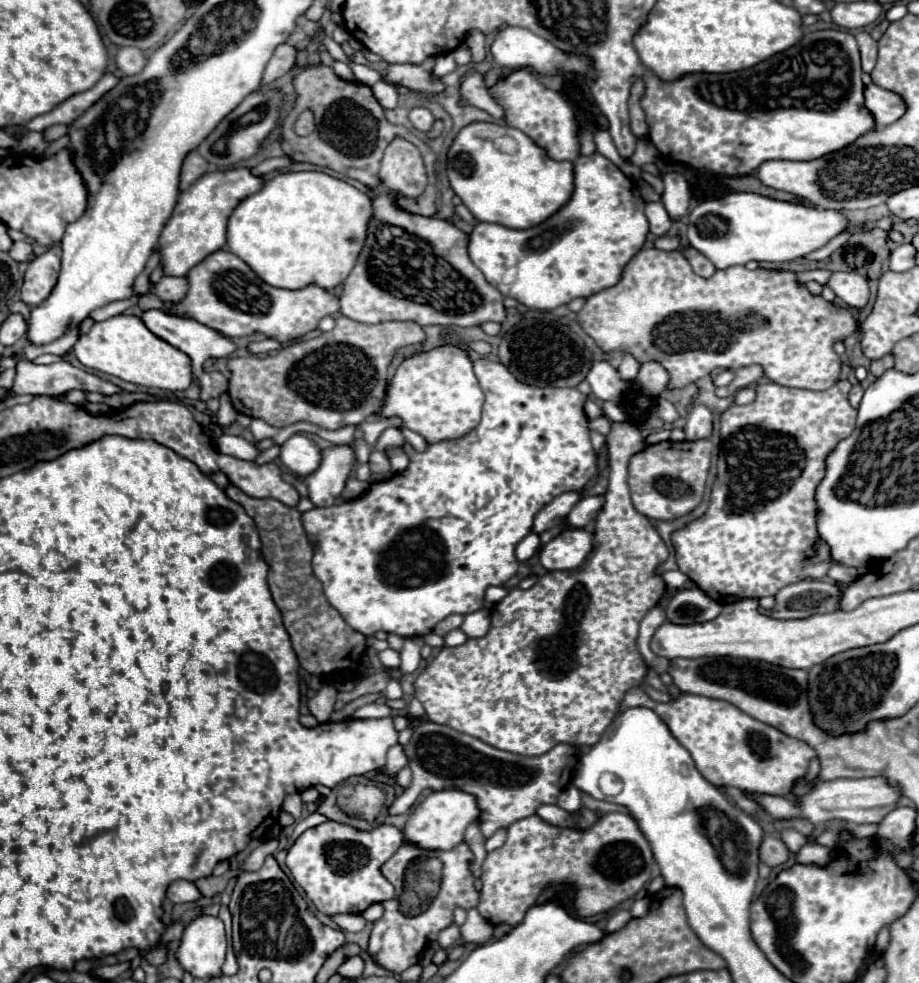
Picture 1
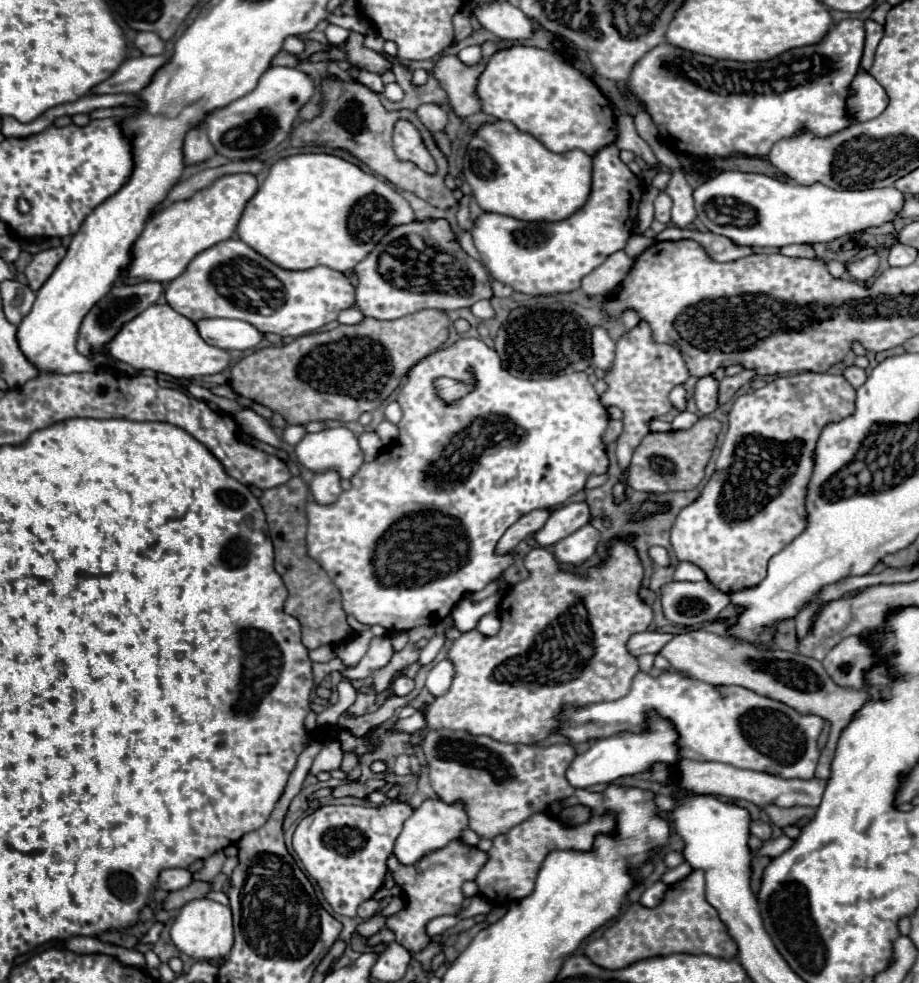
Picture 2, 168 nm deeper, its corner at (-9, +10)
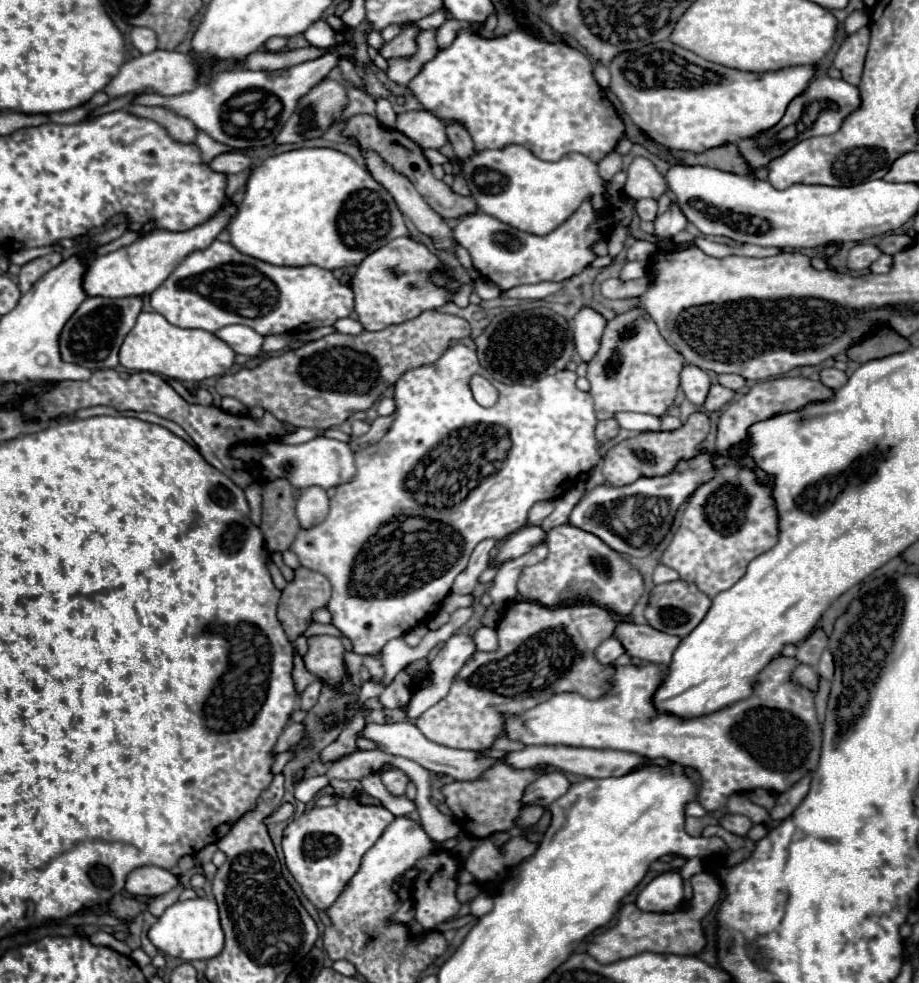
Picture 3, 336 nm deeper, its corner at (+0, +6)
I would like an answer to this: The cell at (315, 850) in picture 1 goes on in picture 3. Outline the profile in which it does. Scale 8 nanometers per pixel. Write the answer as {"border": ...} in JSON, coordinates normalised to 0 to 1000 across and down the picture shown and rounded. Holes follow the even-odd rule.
{"border":[[[371,812],[356,822],[341,822],[317,834],[308,848],[310,881],[328,901],[332,914],[347,926],[358,924],[373,907],[375,897],[388,887],[395,869],[410,857],[430,830],[417,820],[393,820],[384,812]]]}

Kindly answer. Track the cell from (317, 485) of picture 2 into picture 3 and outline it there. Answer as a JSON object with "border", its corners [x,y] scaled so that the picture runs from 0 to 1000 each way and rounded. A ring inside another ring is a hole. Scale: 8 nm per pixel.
{"border":[[[338,494],[323,507],[323,529],[328,537],[338,537],[341,533],[349,533],[358,521],[358,507],[356,501],[347,494]]]}

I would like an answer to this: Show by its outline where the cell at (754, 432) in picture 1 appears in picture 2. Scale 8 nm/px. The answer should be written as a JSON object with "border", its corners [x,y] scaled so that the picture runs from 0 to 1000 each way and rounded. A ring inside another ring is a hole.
{"border":[[[886,378],[849,383],[827,397],[803,403],[792,419],[794,433],[779,468],[777,484],[766,494],[762,507],[746,515],[733,531],[729,549],[738,570],[762,576],[770,590],[790,604],[827,594],[834,588],[836,570],[877,539],[877,496],[886,478],[890,444],[899,431],[918,427],[929,419],[929,403],[931,397],[918,383]]]}

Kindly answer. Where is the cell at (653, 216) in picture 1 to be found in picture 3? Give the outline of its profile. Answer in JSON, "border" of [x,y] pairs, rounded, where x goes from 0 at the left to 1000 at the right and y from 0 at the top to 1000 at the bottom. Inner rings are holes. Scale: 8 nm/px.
{"border":[[[697,201],[697,203],[693,203],[691,214],[693,214],[693,220],[697,224],[713,224],[715,203],[711,203],[711,201]]]}

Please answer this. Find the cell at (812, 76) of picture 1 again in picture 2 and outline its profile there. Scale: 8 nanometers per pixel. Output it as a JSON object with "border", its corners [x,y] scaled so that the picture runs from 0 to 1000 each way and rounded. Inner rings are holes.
{"border":[[[921,18],[890,43],[862,49],[831,63],[794,63],[716,45],[688,71],[683,87],[716,128],[718,142],[736,155],[760,159],[831,161],[853,140],[877,134],[899,140],[929,122],[921,122],[916,102],[936,71],[940,22]]]}

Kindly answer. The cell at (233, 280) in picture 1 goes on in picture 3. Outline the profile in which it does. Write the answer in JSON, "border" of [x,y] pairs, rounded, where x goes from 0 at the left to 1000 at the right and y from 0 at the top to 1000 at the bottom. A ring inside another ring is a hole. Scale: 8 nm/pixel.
{"border":[[[234,244],[223,254],[208,256],[197,271],[193,271],[184,283],[164,299],[164,311],[169,317],[180,321],[186,330],[197,334],[219,334],[236,338],[249,330],[267,330],[277,338],[310,340],[310,338],[330,338],[347,332],[360,332],[369,323],[378,323],[384,317],[384,295],[373,291],[362,277],[354,273],[336,271],[297,271],[286,264],[273,262],[256,254],[249,246]]]}

